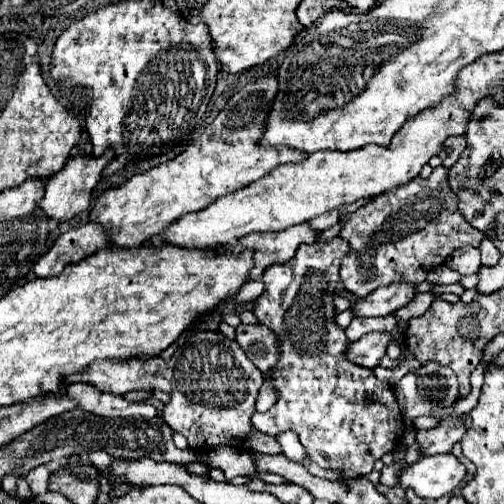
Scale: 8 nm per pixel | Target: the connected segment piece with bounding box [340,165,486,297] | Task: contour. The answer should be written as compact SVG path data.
M444 165L436 167L428 179L414 177L410 183L404 183L394 191L386 191L374 199L368 199L354 213L340 215L340 223L342 223L340 237L350 243L350 251L340 265L340 279L342 279L342 285L356 297L366 297L374 293L378 287L398 283L398 281L420 283L426 279L432 267L442 265L456 249L466 245L478 247L486 237L482 231L476 231L474 227L470 227L470 223L460 213L458 197L450 189L448 169Z

